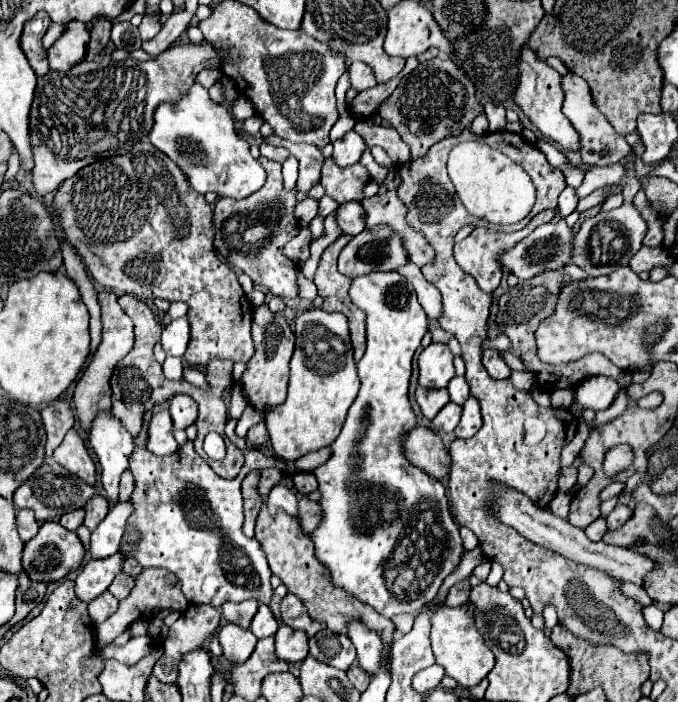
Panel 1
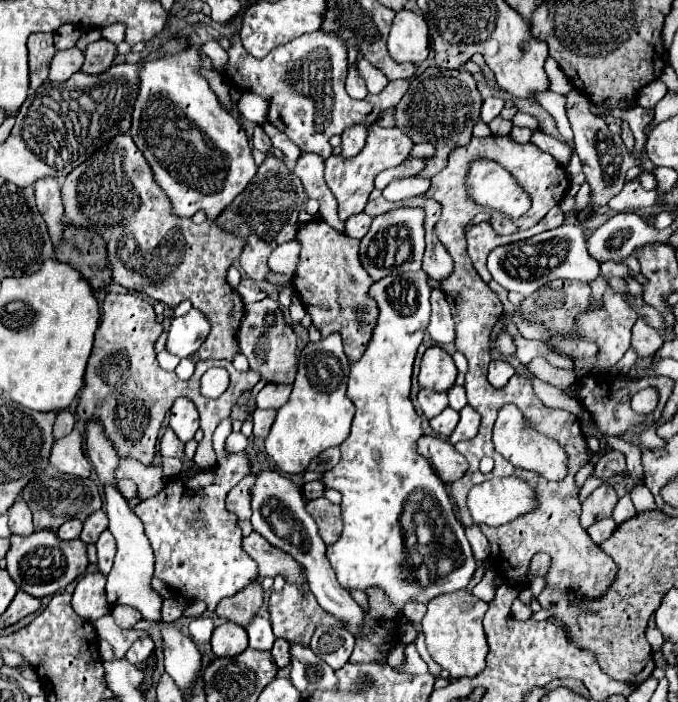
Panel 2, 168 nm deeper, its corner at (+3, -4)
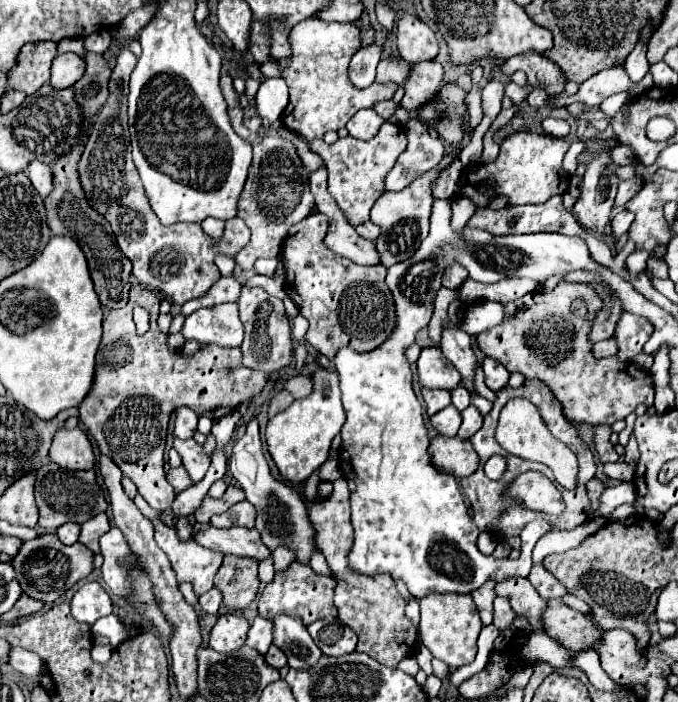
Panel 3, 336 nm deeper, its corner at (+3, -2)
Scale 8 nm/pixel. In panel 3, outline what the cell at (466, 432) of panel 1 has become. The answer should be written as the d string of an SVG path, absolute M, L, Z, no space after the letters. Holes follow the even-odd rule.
M469 405L461 415L463 415L463 423L461 423L457 435L459 435L461 439L469 439L471 435L475 435L475 433L481 429L483 417L481 417L481 413L477 411L475 405Z

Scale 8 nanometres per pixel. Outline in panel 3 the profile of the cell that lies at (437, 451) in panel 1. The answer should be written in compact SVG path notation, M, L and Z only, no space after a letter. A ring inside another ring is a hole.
M435 437L429 445L429 455L435 467L457 479L469 477L479 467L479 457L473 445L459 437Z

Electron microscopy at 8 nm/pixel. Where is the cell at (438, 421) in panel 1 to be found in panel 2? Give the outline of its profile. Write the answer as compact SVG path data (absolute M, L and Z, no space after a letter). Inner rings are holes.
M447 407L441 415L437 415L433 421L429 421L431 423L431 427L433 427L433 431L437 433L437 435L441 435L441 437L449 437L451 433L453 433L453 429L457 427L457 423L459 423L459 413L457 411L453 411L451 407Z

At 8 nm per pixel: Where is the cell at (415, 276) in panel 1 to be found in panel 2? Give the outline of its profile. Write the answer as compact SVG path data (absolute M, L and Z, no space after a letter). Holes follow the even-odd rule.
M431 289L431 321L429 321L429 335L435 343L451 343L455 339L455 325L445 301L445 295L439 289Z

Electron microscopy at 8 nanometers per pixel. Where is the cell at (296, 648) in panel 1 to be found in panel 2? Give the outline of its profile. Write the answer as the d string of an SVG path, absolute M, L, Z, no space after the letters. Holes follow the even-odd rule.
M277 639L277 641L275 641L275 645L273 645L273 649L271 649L271 655L273 655L277 667L289 665L289 647L291 647L291 643L285 641L285 639Z

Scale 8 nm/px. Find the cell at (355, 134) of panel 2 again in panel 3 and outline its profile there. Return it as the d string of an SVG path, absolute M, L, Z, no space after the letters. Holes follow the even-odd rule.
M361 109L347 123L347 131L349 131L349 135L353 135L357 139L367 141L367 139L377 135L377 131L383 123L385 123L385 119L381 115L377 115L373 109Z

